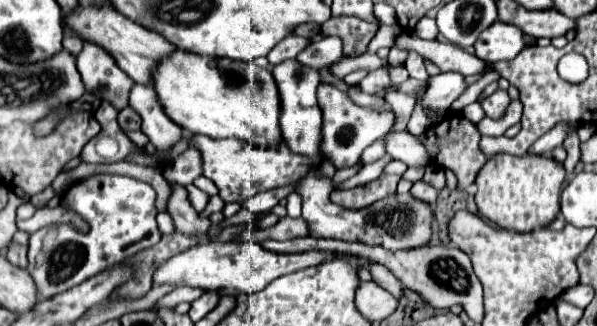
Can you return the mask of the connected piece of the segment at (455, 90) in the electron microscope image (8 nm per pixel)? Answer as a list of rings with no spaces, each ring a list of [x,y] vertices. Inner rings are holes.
[[[456,71],[432,75],[432,77],[428,77],[428,83],[430,83],[430,89],[422,99],[422,107],[444,109],[444,111],[448,111],[450,103],[468,89],[466,77]]]

